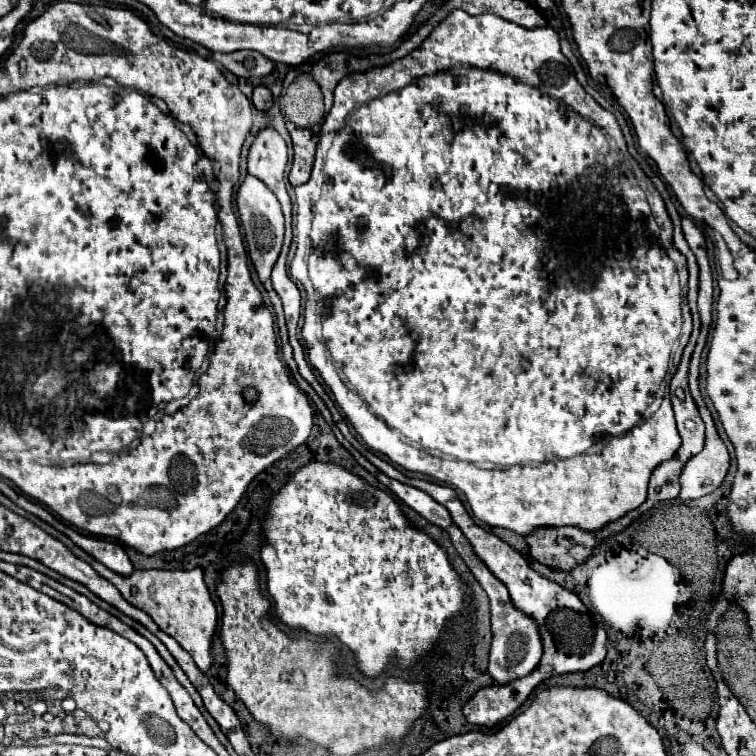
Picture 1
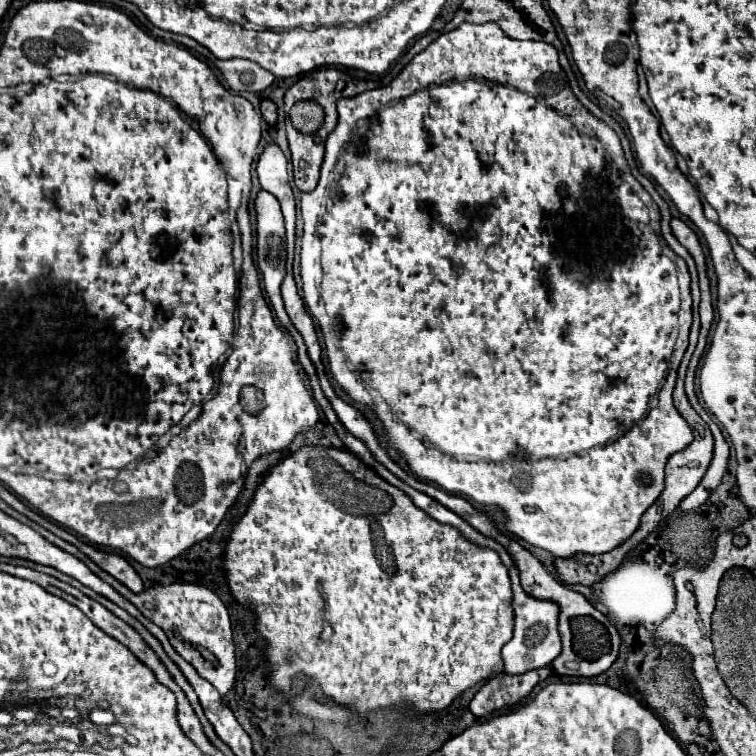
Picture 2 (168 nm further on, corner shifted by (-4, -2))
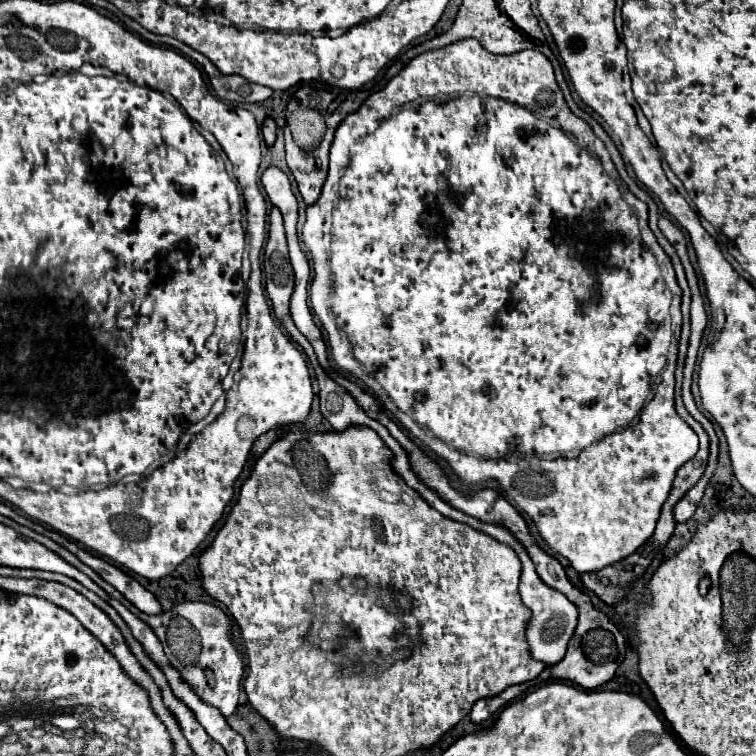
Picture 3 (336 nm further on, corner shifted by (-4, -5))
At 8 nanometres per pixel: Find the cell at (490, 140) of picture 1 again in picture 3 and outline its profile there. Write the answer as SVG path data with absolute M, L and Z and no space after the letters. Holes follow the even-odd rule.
M460 40L458 44L450 44L450 48L426 52L426 54L420 54L418 58L414 58L398 76L394 76L386 84L384 90L368 96L364 100L364 104L360 106L360 110L350 114L338 126L332 148L330 148L326 181L319 199L306 209L306 224L302 230L304 244L312 254L314 275L309 288L312 310L319 318L323 329L328 332L328 342L332 346L332 358L338 364L338 368L348 370L354 376L358 376L362 382L366 382L368 388L380 398L384 408L390 410L392 416L410 434L414 434L418 440L428 444L432 452L442 456L466 484L484 484L484 482L494 480L498 484L500 492L504 494L504 498L512 506L516 506L518 510L528 514L534 520L540 536L548 542L548 546L554 548L564 558L568 558L572 568L578 572L596 572L596 570L610 566L610 564L630 556L632 552L636 552L654 534L654 528L656 528L656 522L660 516L660 508L662 508L664 500L668 498L668 492L672 490L672 480L676 476L676 470L686 460L694 458L694 454L698 452L696 432L674 410L674 368L676 368L676 354L678 354L678 338L672 338L672 330L670 330L670 314L668 314L670 290L666 288L666 282L660 276L660 268L656 264L656 258L648 250L648 248L660 246L656 242L652 230L648 228L648 206L644 202L640 202L624 184L618 190L618 184L610 178L614 178L618 184L622 184L604 144L596 138L592 128L582 118L574 116L572 110L566 106L564 96L554 80L552 64L550 64L550 60L546 60L546 56L542 56L542 52L522 50L522 52L510 54L510 56L498 56L498 54L486 52L476 40ZM436 90L438 90L438 94L446 94L446 96L438 96L434 100L426 100L424 104L402 108L400 112L396 112L400 106L414 102L416 98L436 96ZM468 92L486 94L486 96L460 96L460 94L468 94ZM532 112L536 116L556 118L560 128L576 144L560 128L550 126L544 120L538 120ZM330 226L332 226L332 258L330 258ZM660 372L662 372L662 376L660 376L660 384L654 390L654 398L644 406L644 402L652 390L652 384L656 382ZM638 412L640 412L638 424L628 426L632 422L632 418L638 416Z

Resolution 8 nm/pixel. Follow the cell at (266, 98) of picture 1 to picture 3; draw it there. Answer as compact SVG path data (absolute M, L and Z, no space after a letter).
M266 118L264 124L262 124L262 136L264 136L264 142L266 146L272 146L274 140L276 140L276 124L272 118Z

